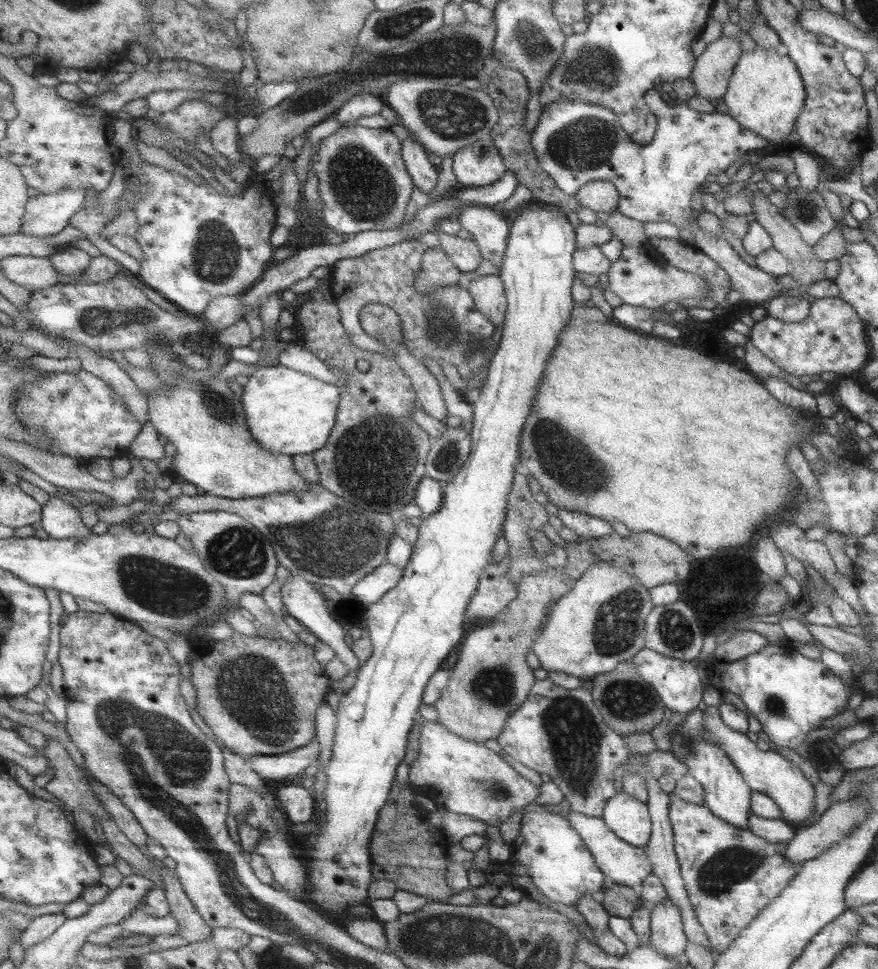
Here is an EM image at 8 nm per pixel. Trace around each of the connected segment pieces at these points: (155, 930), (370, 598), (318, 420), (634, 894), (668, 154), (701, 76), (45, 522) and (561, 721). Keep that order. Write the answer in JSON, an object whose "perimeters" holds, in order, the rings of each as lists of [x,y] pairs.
{"perimeters":[[[[136,910],[136,912],[132,912],[132,916],[127,921],[123,921],[119,926],[123,928],[123,932],[128,936],[157,937],[160,935],[181,934],[181,924],[173,914],[157,918],[141,913],[141,910]]],[[[387,562],[355,586],[355,596],[364,602],[364,607],[378,603],[390,590],[399,585],[403,576],[403,568],[399,570],[399,566]]],[[[281,364],[261,366],[244,387],[242,401],[255,440],[275,454],[314,455],[325,448],[338,420],[342,401],[339,385]]],[[[607,882],[599,892],[599,901],[607,915],[631,918],[633,910],[641,903],[638,889]]],[[[652,89],[648,92],[645,92],[643,96],[644,104],[647,106],[647,109],[651,114],[655,115],[656,118],[656,131],[654,132],[654,137],[651,139],[651,142],[646,145],[640,145],[634,143],[630,136],[619,126],[618,120],[616,116],[612,113],[609,108],[603,108],[603,106],[597,106],[597,104],[587,104],[587,102],[583,102],[583,100],[559,100],[557,104],[551,104],[549,108],[545,106],[543,111],[540,112],[537,124],[532,128],[530,133],[530,144],[533,146],[535,156],[538,159],[538,163],[541,165],[542,169],[551,177],[551,180],[555,183],[555,186],[562,190],[565,194],[569,196],[575,196],[578,188],[583,186],[587,182],[591,182],[593,180],[605,180],[609,181],[618,192],[618,207],[616,208],[621,214],[625,216],[634,218],[635,220],[641,222],[670,222],[673,226],[676,226],[678,230],[682,228],[688,228],[690,230],[691,235],[693,235],[693,243],[695,243],[695,248],[699,249],[703,254],[706,254],[708,257],[711,257],[711,260],[714,260],[728,275],[731,282],[731,288],[736,290],[737,292],[743,295],[744,301],[747,302],[767,302],[767,296],[773,296],[773,293],[777,294],[779,291],[785,290],[785,288],[779,288],[778,284],[774,282],[774,277],[766,272],[759,270],[757,267],[752,267],[749,264],[741,261],[737,252],[733,250],[733,248],[729,245],[729,242],[722,238],[715,238],[715,236],[710,236],[707,232],[703,231],[696,223],[696,218],[692,215],[694,214],[692,209],[692,200],[694,190],[697,190],[698,187],[704,184],[704,181],[707,179],[714,178],[720,172],[724,172],[726,168],[735,162],[735,160],[739,160],[743,154],[746,154],[747,150],[756,150],[759,148],[764,148],[767,146],[767,141],[760,136],[757,136],[754,132],[743,128],[738,122],[735,122],[731,116],[727,113],[719,113],[713,111],[712,113],[702,113],[697,112],[685,104],[675,105],[663,102],[661,96],[659,94],[659,89]]],[[[721,35],[706,44],[703,52],[695,59],[690,81],[697,96],[712,102],[720,101],[727,91],[731,71],[742,53],[737,38]]],[[[51,497],[49,504],[43,508],[42,527],[51,538],[66,539],[73,537],[88,537],[91,529],[81,520],[79,510],[63,501],[61,497]]],[[[549,677],[535,679],[527,700],[509,715],[506,726],[496,736],[502,750],[523,766],[538,774],[547,774],[562,792],[562,798],[569,802],[569,809],[585,816],[600,817],[606,800],[615,794],[614,770],[631,754],[625,746],[623,736],[607,728],[602,722],[600,712],[592,701],[590,689],[579,687],[569,690],[555,684]]]]}

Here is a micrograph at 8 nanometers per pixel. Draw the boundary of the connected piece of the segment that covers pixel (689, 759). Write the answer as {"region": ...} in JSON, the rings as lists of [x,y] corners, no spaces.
{"region":[[[699,709],[684,713],[683,722],[669,737],[668,751],[686,768],[686,774],[701,783],[704,790],[704,803],[713,815],[723,819],[733,827],[746,827],[750,813],[751,789],[745,779],[728,759],[727,753],[721,747],[716,747],[711,741],[706,741],[702,734],[703,711]]]}

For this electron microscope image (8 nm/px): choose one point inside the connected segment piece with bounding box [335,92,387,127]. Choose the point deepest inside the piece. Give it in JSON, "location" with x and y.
{"location":[365,104]}

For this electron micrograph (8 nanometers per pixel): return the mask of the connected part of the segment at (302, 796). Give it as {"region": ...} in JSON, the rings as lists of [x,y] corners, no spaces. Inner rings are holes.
{"region":[[[278,785],[277,791],[281,808],[291,822],[309,822],[317,816],[317,801],[313,788],[307,789],[302,785]]]}

